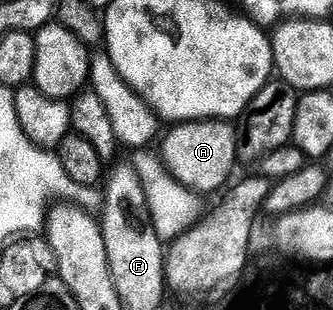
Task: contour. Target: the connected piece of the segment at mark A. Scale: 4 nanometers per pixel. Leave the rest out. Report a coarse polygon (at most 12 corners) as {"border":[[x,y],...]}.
{"border":[[218,119],[182,121],[160,156],[193,192],[231,182],[238,131]]}

